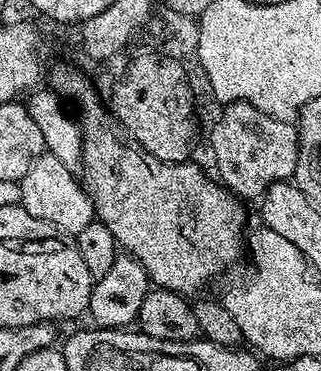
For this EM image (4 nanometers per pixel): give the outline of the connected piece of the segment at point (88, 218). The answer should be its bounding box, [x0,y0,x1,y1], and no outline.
[21,152,96,235]

